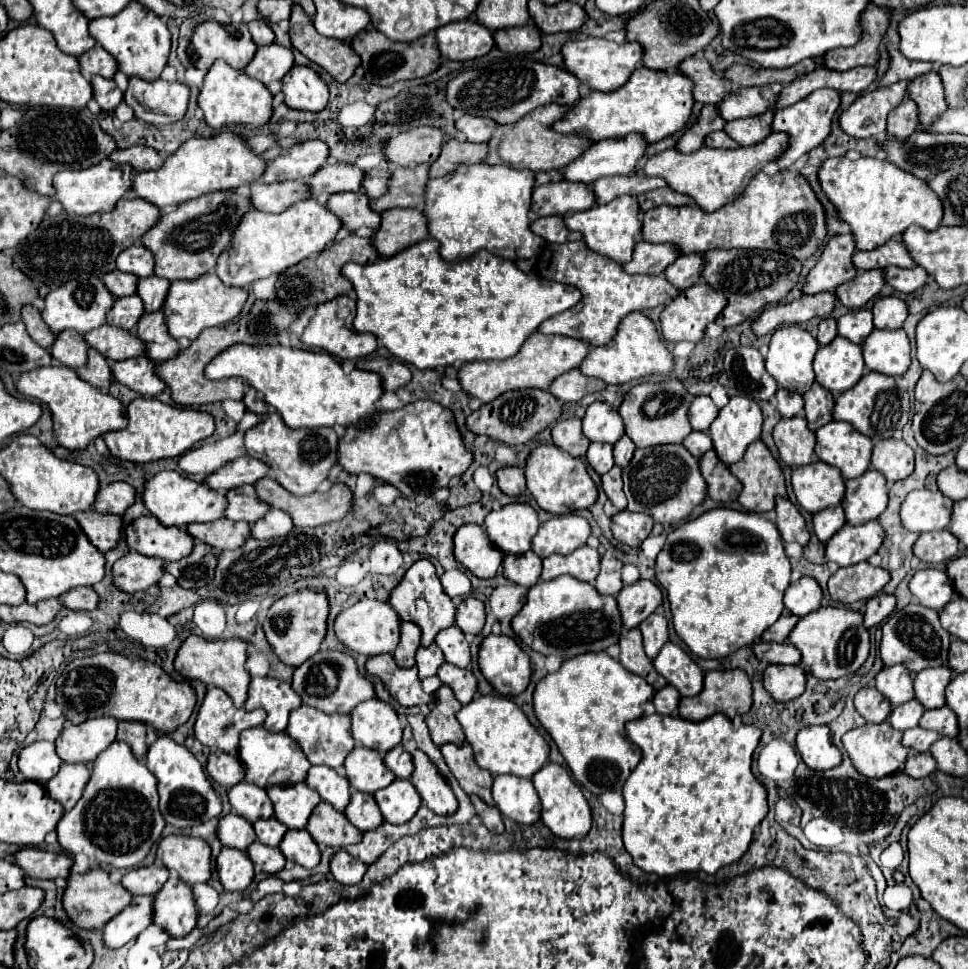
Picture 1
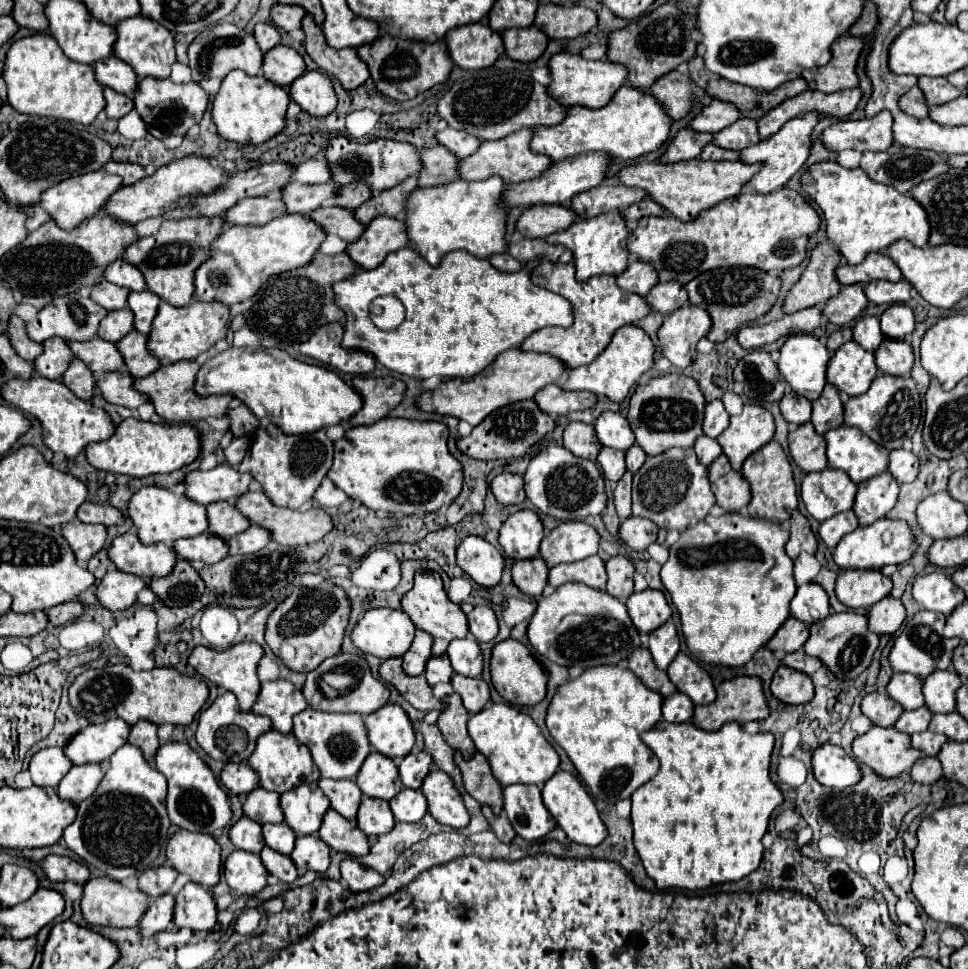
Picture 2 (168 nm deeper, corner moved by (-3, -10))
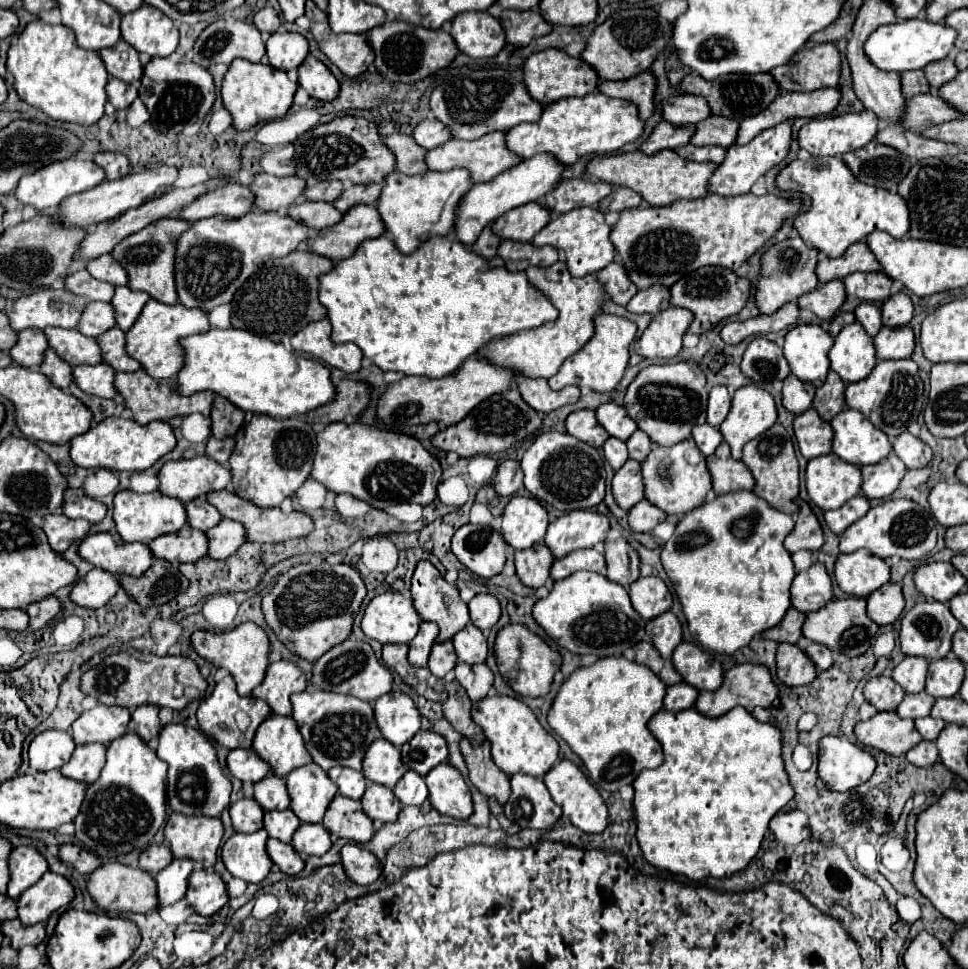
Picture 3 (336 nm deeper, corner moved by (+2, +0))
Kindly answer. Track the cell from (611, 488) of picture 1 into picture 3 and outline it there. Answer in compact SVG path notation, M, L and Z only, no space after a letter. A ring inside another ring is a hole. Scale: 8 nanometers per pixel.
M627 460L621 470L615 472L613 476L613 496L615 502L623 508L629 510L637 502L643 500L643 486L641 486L641 464L637 460Z

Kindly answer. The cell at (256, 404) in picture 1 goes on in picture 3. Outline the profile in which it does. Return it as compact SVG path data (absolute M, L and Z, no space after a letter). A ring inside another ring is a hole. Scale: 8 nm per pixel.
M219 394L215 396L213 410L211 410L211 420L213 420L213 436L215 438L229 438L239 432L243 426L243 410L237 410L237 406L229 404L227 398L221 398Z

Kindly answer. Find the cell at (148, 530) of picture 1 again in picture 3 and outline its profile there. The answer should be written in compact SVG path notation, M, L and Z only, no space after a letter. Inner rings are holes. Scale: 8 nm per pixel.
M99 532L87 536L79 544L79 554L97 568L111 570L113 574L145 574L153 566L153 554L147 544L123 542L117 534Z

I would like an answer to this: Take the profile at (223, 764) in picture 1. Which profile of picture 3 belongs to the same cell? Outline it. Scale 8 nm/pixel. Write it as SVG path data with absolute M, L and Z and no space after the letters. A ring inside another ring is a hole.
M243 748L229 752L227 768L231 776L239 778L241 782L253 782L253 784L265 778L269 772L269 764L261 762L261 758L257 758L253 750L243 750Z

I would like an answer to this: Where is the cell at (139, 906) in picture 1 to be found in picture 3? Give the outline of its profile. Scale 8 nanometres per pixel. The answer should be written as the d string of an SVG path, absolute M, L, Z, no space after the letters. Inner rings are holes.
M173 860L165 870L161 870L161 872L155 876L159 908L171 906L171 904L179 902L179 900L185 896L187 878L189 878L191 870L193 870L193 862Z

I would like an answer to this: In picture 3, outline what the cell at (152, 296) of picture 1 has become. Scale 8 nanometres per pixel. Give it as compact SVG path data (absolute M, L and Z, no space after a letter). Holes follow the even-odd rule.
M117 286L115 296L111 300L111 304L117 312L117 326L127 332L135 324L135 320L139 318L147 300L149 300L147 292L131 290L129 286Z

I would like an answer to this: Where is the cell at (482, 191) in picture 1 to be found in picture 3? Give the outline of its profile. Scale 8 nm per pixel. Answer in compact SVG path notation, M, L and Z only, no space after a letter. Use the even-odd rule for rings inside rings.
M465 168L451 172L429 172L423 176L405 176L401 172L393 172L389 174L389 178L385 178L385 188L377 202L377 208L387 232L393 234L395 246L403 254L411 254L429 238L437 234L447 236L449 232L453 232L457 218L455 210L469 188L473 188L473 180L469 170Z

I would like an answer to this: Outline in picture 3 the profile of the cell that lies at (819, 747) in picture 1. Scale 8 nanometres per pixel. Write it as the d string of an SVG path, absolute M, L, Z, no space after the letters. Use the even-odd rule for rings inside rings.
M825 736L819 742L819 778L823 784L831 790L845 792L853 786L859 786L861 782L867 782L875 770L873 756L859 746L851 744L845 736Z

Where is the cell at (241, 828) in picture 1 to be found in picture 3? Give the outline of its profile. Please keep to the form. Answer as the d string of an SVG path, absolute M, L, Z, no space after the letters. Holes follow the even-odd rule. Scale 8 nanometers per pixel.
M243 798L229 808L235 832L257 832L263 828L263 810L253 798Z

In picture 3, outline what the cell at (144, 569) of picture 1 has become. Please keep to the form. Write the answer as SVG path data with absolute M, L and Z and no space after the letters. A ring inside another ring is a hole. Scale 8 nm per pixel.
M93 568L73 586L71 600L85 608L101 608L107 606L119 588L119 578L115 574L103 568Z

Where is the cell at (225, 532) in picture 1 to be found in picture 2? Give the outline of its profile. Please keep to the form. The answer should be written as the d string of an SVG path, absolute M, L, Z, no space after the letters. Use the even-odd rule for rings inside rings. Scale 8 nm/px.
M208 532L194 536L194 538L176 540L172 548L178 558L188 560L192 564L216 564L218 560L228 556L226 542Z

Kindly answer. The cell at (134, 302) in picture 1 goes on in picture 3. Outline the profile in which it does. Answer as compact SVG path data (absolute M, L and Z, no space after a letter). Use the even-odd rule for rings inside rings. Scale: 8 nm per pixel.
M89 302L77 330L89 338L99 338L115 326L115 310L107 302Z

